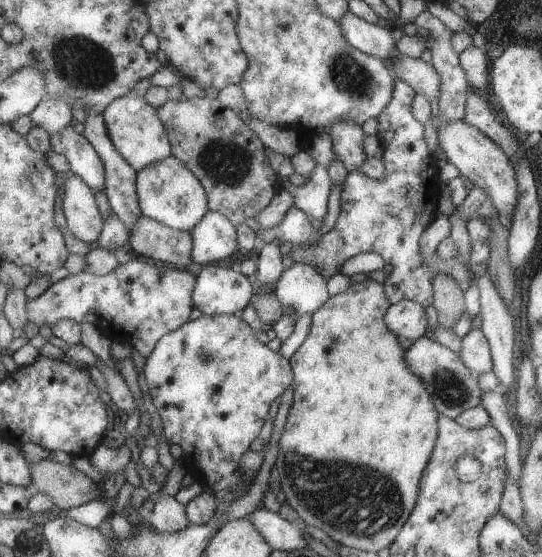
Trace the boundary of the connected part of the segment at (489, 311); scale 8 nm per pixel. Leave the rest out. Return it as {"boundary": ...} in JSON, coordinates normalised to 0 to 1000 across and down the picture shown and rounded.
{"boundary":[[[897,481],[895,490],[886,494],[875,508],[884,521],[884,558],[889,560],[886,592],[902,618],[908,655],[906,664],[919,682],[917,698],[926,704],[926,707],[934,707],[937,700],[945,697],[945,689],[950,689],[948,677],[945,675],[945,664],[948,664],[945,643],[956,637],[948,634],[948,578],[945,576],[941,555],[935,553],[926,533],[919,528],[915,515],[908,510]]]}

